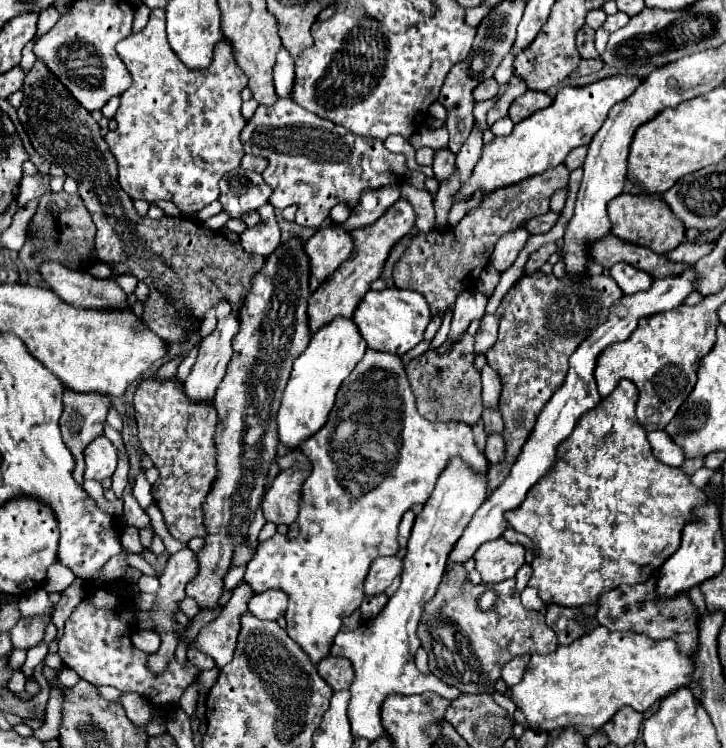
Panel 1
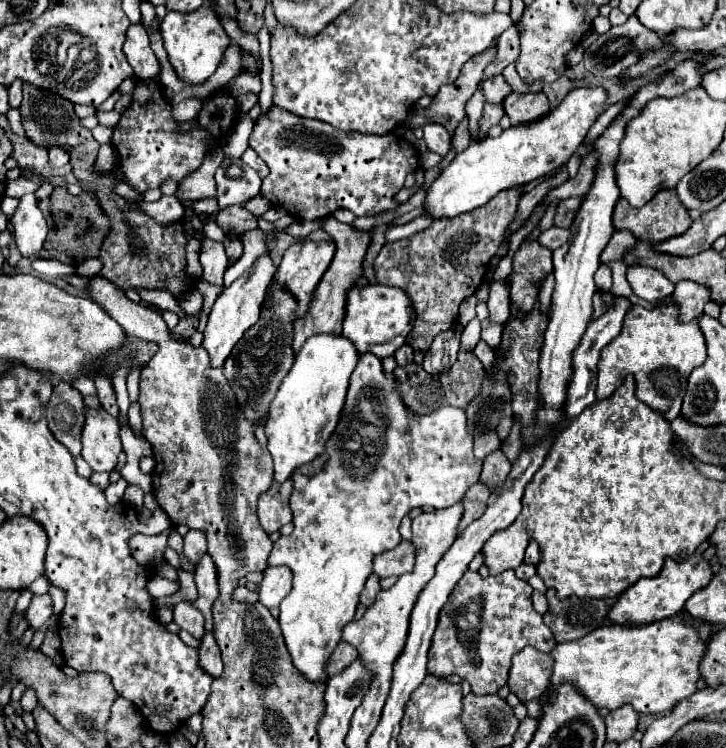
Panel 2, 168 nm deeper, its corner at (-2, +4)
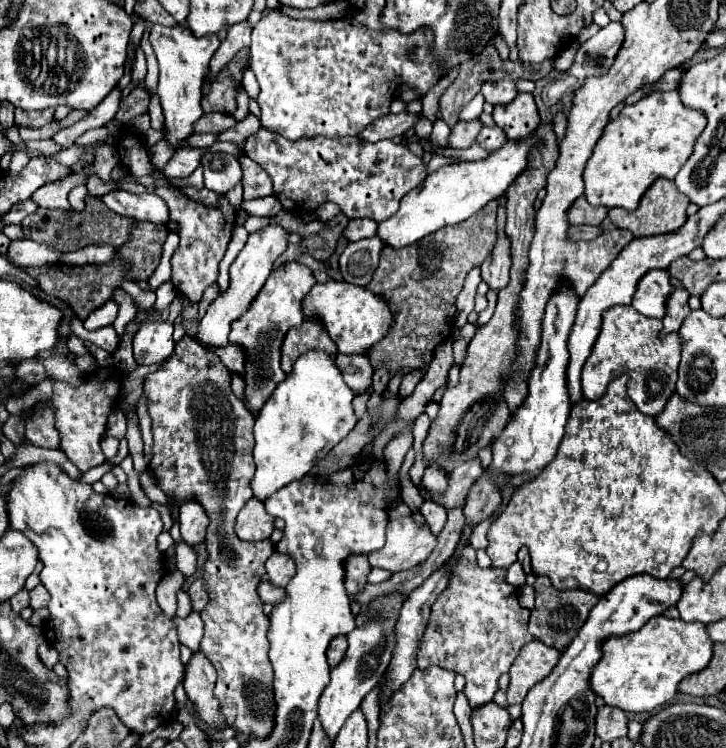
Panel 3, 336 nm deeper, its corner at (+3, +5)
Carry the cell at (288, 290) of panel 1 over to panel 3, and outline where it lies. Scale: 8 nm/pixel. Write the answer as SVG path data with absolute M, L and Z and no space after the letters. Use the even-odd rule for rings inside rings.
M227 345L225 349L211 349L211 351L215 351L219 357L221 357L221 361L223 361L223 365L229 369L229 371L235 371L235 373L239 373L239 375L243 375L243 349L239 347L239 345Z

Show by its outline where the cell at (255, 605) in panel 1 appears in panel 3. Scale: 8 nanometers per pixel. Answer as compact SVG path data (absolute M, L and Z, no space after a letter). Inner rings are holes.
M273 553L267 559L267 575L269 581L277 587L285 587L291 581L291 575L295 573L295 561L287 553Z

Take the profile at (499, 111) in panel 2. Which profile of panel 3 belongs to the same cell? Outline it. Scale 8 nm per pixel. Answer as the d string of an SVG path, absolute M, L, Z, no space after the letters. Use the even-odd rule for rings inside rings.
M475 119L469 121L469 123L459 121L459 123L453 125L453 129L451 129L449 145L447 145L447 147L451 147L451 149L465 149L465 147L473 145L479 129L481 129L481 123L475 121Z

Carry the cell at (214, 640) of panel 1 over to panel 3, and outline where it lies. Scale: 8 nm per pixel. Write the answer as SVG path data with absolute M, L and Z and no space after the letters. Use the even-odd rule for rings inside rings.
M203 653L193 655L187 665L187 675L183 681L187 697L195 705L197 717L207 727L211 727L215 731L223 731L223 729L227 729L227 723L221 713L219 701L213 695L215 679L217 679L215 667L209 661L205 661L205 655Z

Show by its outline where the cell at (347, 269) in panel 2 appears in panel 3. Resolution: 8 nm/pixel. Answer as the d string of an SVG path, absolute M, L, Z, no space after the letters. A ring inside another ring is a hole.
M305 319L299 329L287 331L285 341L281 345L281 369L289 375L297 357L301 357L307 351L323 351L337 355L337 349L327 331L317 321L311 319Z

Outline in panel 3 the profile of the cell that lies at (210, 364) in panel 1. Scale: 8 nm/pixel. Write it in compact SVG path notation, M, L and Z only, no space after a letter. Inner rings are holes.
M279 223L267 225L261 231L249 235L245 247L237 255L237 259L231 263L231 285L229 285L229 289L209 305L205 317L201 319L199 333L197 333L197 337L201 341L205 341L209 345L227 345L229 343L227 335L231 329L231 321L239 319L249 309L249 305L255 299L255 295L259 293L261 285L269 277L275 259L287 249L287 245L289 245L289 233Z

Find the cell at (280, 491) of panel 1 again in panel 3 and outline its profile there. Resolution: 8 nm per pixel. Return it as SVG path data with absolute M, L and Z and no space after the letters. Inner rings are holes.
M249 499L247 505L239 511L237 523L235 523L235 533L241 541L261 541L269 539L273 531L273 517L265 513L263 501Z

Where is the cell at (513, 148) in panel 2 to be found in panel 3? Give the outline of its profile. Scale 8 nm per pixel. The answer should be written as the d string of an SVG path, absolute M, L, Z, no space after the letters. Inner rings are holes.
M533 137L523 141L505 141L501 149L493 151L483 161L461 161L441 167L431 177L427 177L423 185L419 185L417 189L413 189L413 193L407 193L401 199L401 207L393 217L377 225L377 237L387 247L407 247L445 225L457 225L469 219L477 213L477 209L507 191L515 177L527 167L529 149L535 143L537 141Z

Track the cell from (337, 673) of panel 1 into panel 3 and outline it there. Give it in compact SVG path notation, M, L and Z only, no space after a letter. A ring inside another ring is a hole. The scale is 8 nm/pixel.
M341 635L341 637L335 637L331 643L329 643L329 649L327 649L327 661L331 667L339 665L341 659L345 657L345 651L347 651L347 637Z

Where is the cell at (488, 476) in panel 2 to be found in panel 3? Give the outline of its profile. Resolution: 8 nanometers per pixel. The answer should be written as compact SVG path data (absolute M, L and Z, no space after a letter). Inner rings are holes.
M483 473L483 477L471 487L467 503L465 503L465 519L467 525L479 525L481 521L489 519L501 505L501 493L493 485L493 479L489 473Z

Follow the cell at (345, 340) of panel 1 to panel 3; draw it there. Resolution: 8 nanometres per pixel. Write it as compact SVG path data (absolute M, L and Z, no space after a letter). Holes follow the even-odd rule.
M323 351L301 355L291 375L277 385L255 421L255 475L251 481L253 497L265 501L277 489L303 479L347 433L357 425L351 407L353 391L345 385L335 357Z

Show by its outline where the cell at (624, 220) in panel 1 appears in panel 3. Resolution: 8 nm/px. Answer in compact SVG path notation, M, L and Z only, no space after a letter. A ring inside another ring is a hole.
M657 179L645 191L645 195L641 197L641 203L639 203L639 207L635 211L625 211L621 207L615 207L615 209L609 209L609 219L617 227L631 231L635 237L661 235L661 233L677 231L687 221L687 213L685 213L687 205L689 205L689 199L683 193L679 193L679 189L673 185L673 181L669 181L669 179Z

